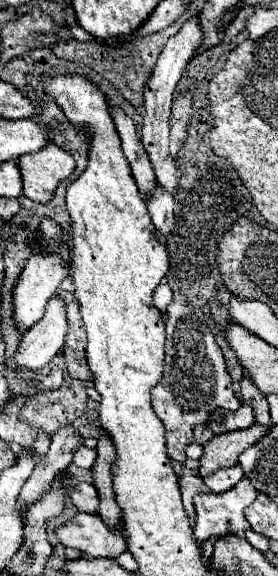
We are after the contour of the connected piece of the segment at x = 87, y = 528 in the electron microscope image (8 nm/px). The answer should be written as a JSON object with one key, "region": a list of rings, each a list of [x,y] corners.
{"region":[[[77,512],[69,522],[59,526],[55,536],[63,546],[83,550],[91,558],[115,558],[127,550],[121,532],[109,530],[99,516],[85,512]]]}

